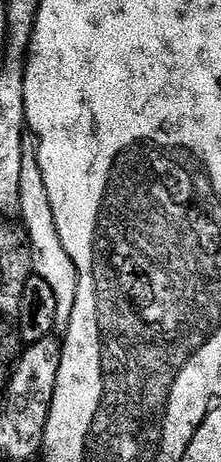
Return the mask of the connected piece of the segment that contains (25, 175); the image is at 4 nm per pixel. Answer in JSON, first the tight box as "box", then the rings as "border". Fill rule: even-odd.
{"box":[20,134,78,328],"border":[[[25,134],[22,141],[22,185],[20,186],[20,213],[22,230],[28,237],[28,248],[32,250],[32,269],[35,275],[42,277],[46,285],[50,285],[54,298],[58,300],[56,314],[57,328],[67,328],[72,320],[76,294],[78,293],[78,269],[76,263],[70,261],[70,253],[66,253],[66,245],[62,245],[62,237],[58,237],[58,225],[54,225],[54,209],[50,209],[50,197],[46,193],[46,181],[42,181],[42,169],[38,165],[38,153],[35,135]]]}

